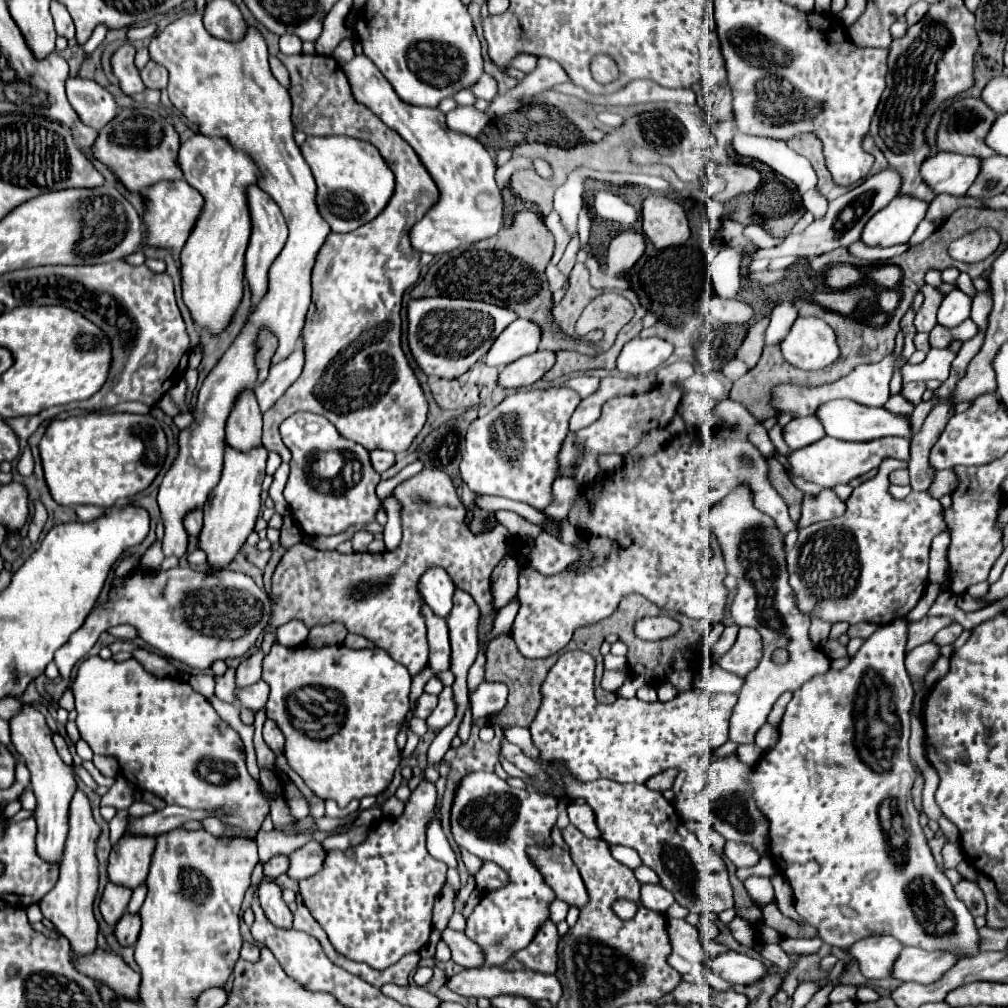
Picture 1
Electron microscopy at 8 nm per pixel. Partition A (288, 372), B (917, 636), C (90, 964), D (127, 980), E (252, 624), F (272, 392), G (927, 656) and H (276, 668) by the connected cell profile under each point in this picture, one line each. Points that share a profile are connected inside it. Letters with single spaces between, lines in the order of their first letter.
A F
B
C D
E
G
H

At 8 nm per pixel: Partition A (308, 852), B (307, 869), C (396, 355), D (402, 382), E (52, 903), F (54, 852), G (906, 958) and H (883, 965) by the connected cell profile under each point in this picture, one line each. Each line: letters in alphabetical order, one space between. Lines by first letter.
A B
C D
E
F
G
H

